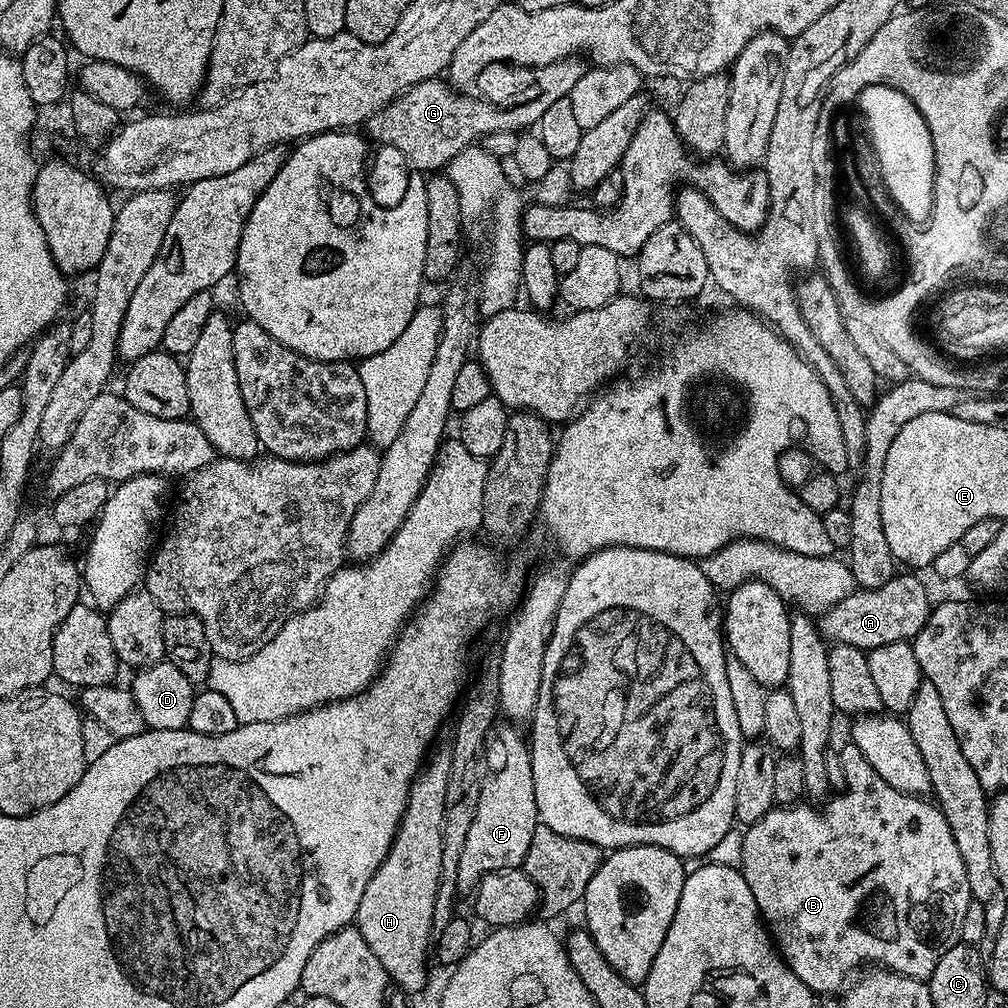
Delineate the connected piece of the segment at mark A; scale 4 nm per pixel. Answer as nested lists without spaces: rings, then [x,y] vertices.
[[[897,574],[890,582],[877,588],[860,588],[850,593],[830,610],[820,613],[818,627],[825,641],[849,644],[865,650],[886,646],[890,642],[909,642],[926,626],[934,600],[928,597],[924,584],[916,574]]]

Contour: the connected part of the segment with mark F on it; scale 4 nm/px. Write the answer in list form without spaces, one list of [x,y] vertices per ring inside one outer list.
[[[497,722],[486,738],[486,778],[482,784],[482,792],[478,799],[477,813],[471,823],[466,837],[466,846],[458,863],[457,886],[461,893],[471,893],[480,879],[494,870],[521,867],[526,858],[526,850],[530,850],[530,838],[534,838],[534,830],[538,823],[536,803],[534,802],[534,770],[532,769],[532,750],[529,741],[519,732],[512,722]]]

